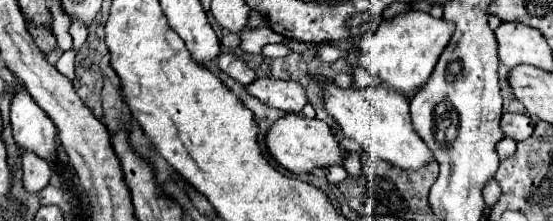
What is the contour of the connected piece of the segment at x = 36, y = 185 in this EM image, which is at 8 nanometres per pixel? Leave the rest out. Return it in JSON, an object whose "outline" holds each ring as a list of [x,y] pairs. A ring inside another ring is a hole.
{"outline":[[[23,151],[23,185],[27,191],[31,193],[39,193],[43,187],[49,185],[51,177],[53,177],[53,171],[51,167],[41,159],[37,157],[35,153],[27,153]]]}

